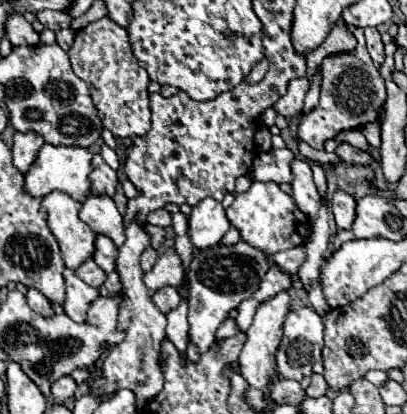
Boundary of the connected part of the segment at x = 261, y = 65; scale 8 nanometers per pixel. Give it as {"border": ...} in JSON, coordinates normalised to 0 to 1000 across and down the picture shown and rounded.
{"border":[[[641,145],[641,150],[631,150],[627,159],[622,159],[622,169],[617,169],[617,179],[607,184],[607,198],[641,198],[646,193],[646,184],[651,184],[651,174],[656,174],[656,145]]]}

